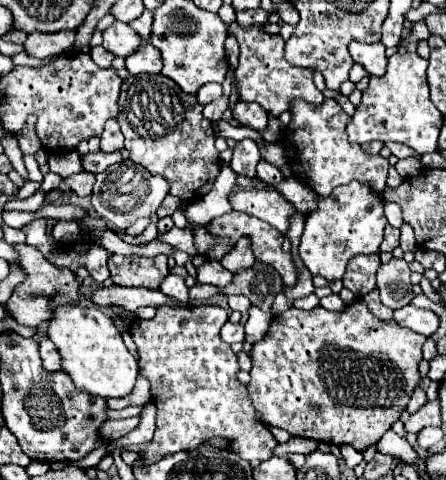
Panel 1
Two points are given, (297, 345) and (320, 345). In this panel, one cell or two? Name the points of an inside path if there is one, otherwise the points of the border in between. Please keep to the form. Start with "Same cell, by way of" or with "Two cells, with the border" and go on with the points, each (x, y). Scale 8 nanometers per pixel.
Same cell, by way of (303, 339), (313, 346)

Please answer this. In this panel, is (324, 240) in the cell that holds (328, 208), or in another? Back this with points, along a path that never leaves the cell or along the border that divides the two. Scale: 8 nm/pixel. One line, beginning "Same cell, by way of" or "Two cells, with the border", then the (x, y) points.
Same cell, by way of (339, 226)

